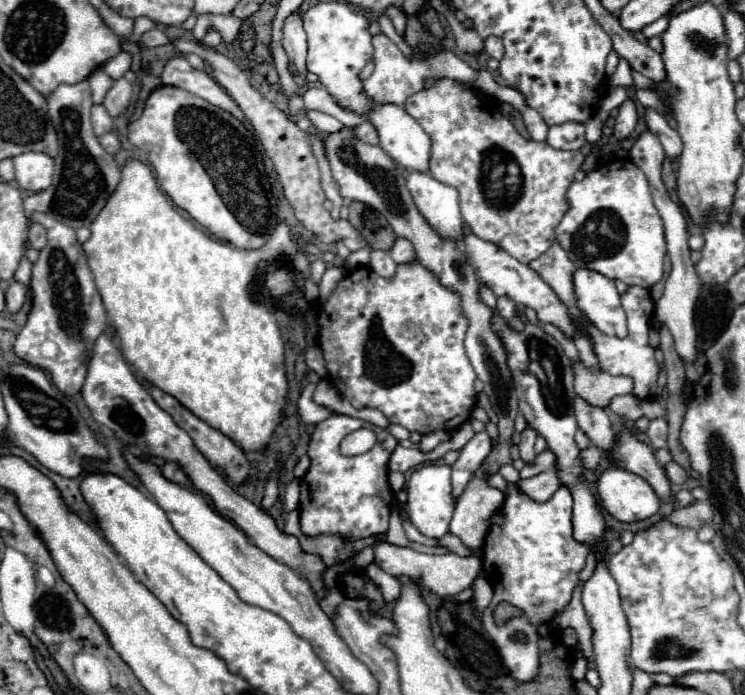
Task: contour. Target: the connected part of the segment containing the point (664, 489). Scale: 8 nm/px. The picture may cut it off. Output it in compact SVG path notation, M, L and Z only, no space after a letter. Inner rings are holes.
M623 431L617 437L617 445L609 455L615 459L617 467L625 467L631 473L643 477L663 501L673 503L671 483L665 477L663 467L657 463L651 445L645 445L639 439L635 439L629 431Z

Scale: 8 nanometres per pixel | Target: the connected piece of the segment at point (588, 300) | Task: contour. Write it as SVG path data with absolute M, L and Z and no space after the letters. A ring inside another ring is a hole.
M577 269L573 273L573 285L577 307L599 331L613 337L627 335L625 311L611 279L601 273L593 273L591 269Z

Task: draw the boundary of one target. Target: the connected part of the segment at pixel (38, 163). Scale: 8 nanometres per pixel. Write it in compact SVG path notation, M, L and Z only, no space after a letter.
M21 153L13 157L15 179L25 191L43 191L53 181L53 157L47 153Z

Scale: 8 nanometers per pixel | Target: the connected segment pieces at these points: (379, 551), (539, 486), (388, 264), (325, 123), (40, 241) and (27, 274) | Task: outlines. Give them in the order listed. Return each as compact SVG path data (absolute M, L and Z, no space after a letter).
M381 543L375 547L375 563L379 567L395 577L409 577L411 581L423 585L425 589L435 591L439 597L453 597L461 593L463 589L471 587L475 581L479 569L481 569L481 559L479 557L459 557L455 553L447 555L429 555L429 553L419 553L409 547L395 547L389 543Z
M549 469L545 473L539 473L535 477L519 481L519 489L531 497L537 503L545 503L557 489L559 489L559 479L555 469Z
M371 249L371 261L369 267L381 275L381 277L393 277L397 263L389 257L387 251L379 251L379 249Z
M307 111L307 119L311 119L311 123L319 129L319 133L335 133L335 131L339 131L341 129L341 123L335 119L335 117L331 117L331 115L327 115L327 113L321 113L321 111Z
M33 223L31 229L29 229L29 241L31 241L31 247L43 249L47 245L47 231L45 231L45 227L39 225L39 223Z
M23 255L21 263L19 263L19 269L17 269L17 273L15 273L15 279L21 281L21 283L25 283L25 285L29 285L29 279L31 279L31 267L33 267L33 263L27 259L27 255Z

